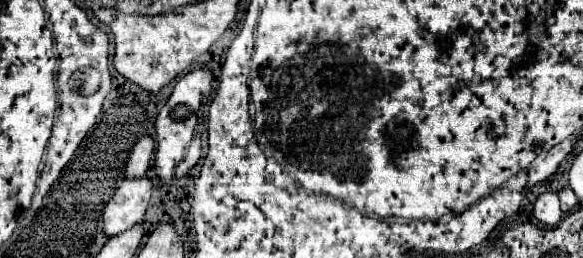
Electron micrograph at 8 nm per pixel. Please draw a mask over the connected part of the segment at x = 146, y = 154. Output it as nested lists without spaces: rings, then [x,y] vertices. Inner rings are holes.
[[[142,138],[132,154],[130,154],[130,160],[126,164],[126,178],[130,180],[140,180],[140,176],[146,176],[146,170],[150,168],[150,160],[154,156],[154,140],[152,138]]]

